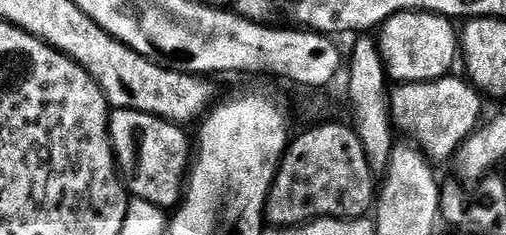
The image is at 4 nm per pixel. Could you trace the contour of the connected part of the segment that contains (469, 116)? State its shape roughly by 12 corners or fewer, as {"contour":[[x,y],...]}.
{"contour":[[450,74],[398,83],[393,124],[430,161],[478,131],[483,96]]}

